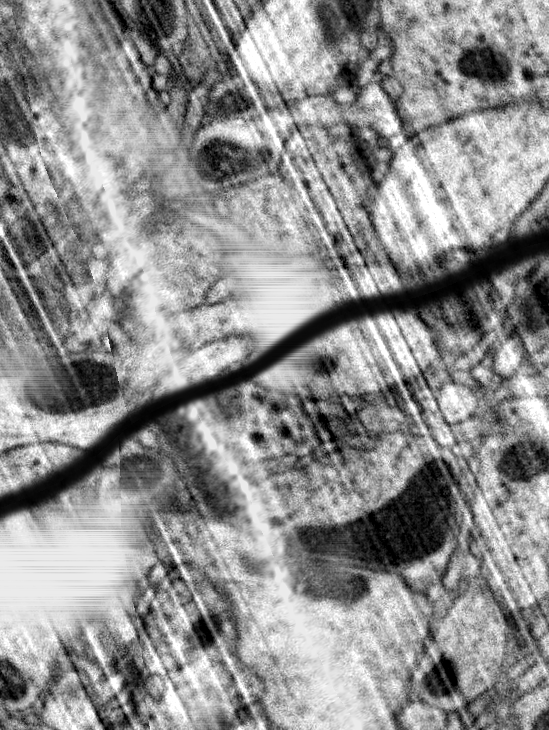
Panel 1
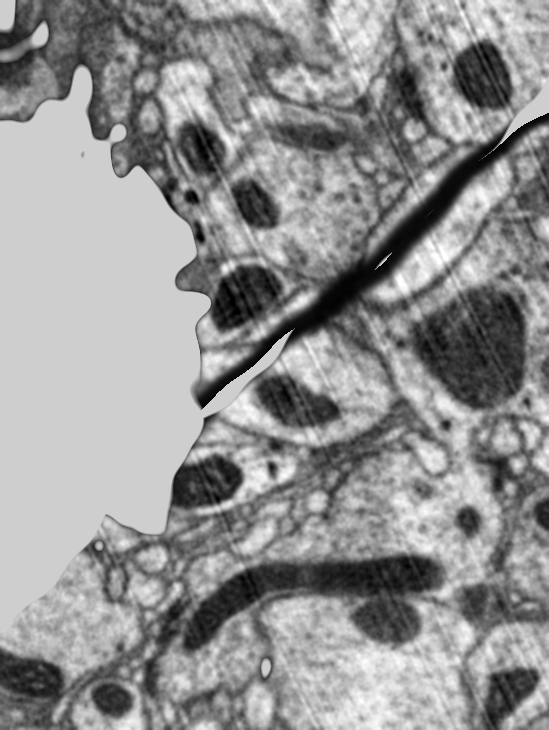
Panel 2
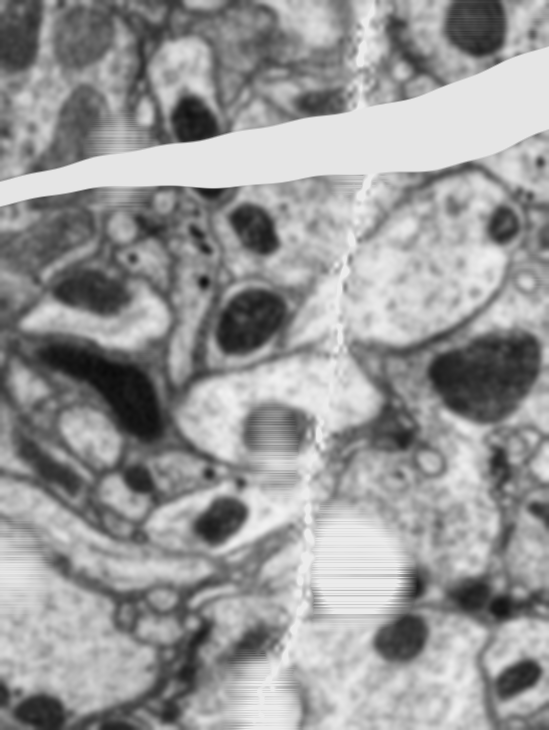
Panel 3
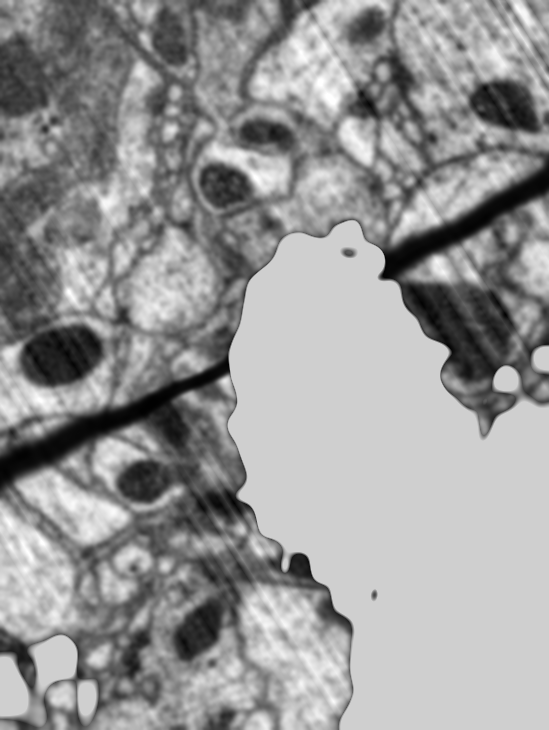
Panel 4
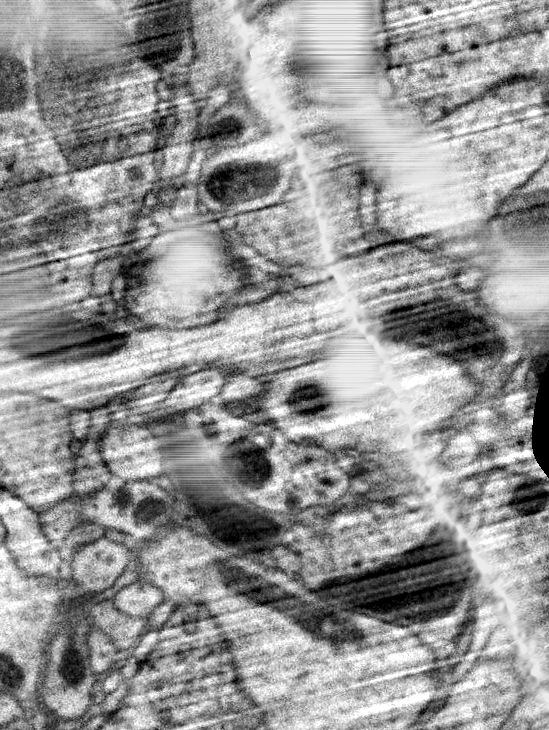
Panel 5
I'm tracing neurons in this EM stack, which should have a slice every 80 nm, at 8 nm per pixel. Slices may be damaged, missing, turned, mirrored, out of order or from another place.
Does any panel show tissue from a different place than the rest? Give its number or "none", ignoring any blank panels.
none

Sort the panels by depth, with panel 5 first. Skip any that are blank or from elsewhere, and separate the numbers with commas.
5, 1, 4, 2, 3

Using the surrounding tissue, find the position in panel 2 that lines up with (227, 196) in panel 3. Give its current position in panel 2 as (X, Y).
(221, 163)

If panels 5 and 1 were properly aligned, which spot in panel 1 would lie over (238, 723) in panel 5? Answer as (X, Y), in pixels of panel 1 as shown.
(229, 696)

